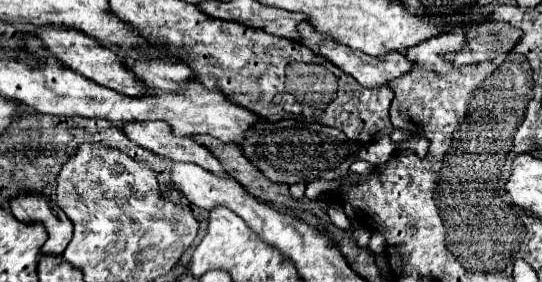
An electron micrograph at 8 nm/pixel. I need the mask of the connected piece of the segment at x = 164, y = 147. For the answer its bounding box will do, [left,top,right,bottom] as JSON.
[122,121,224,175]

